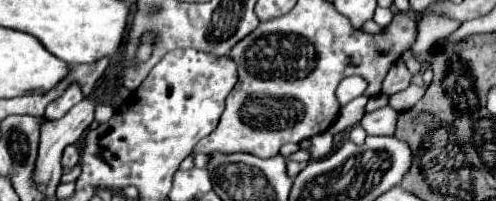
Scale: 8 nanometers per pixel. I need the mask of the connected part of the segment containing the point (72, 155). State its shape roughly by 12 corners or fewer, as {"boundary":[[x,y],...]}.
{"boundary":[[67,146],[63,166],[73,168],[81,158],[77,146]]}

